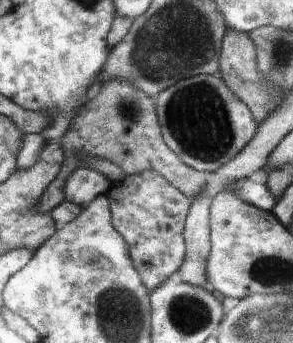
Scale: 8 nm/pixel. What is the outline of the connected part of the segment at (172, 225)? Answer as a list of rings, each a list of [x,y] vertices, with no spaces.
[[[143,171],[139,175],[127,175],[121,181],[109,182],[105,195],[110,201],[115,231],[126,241],[139,279],[147,291],[159,289],[185,262],[185,226],[193,202],[157,171]]]

